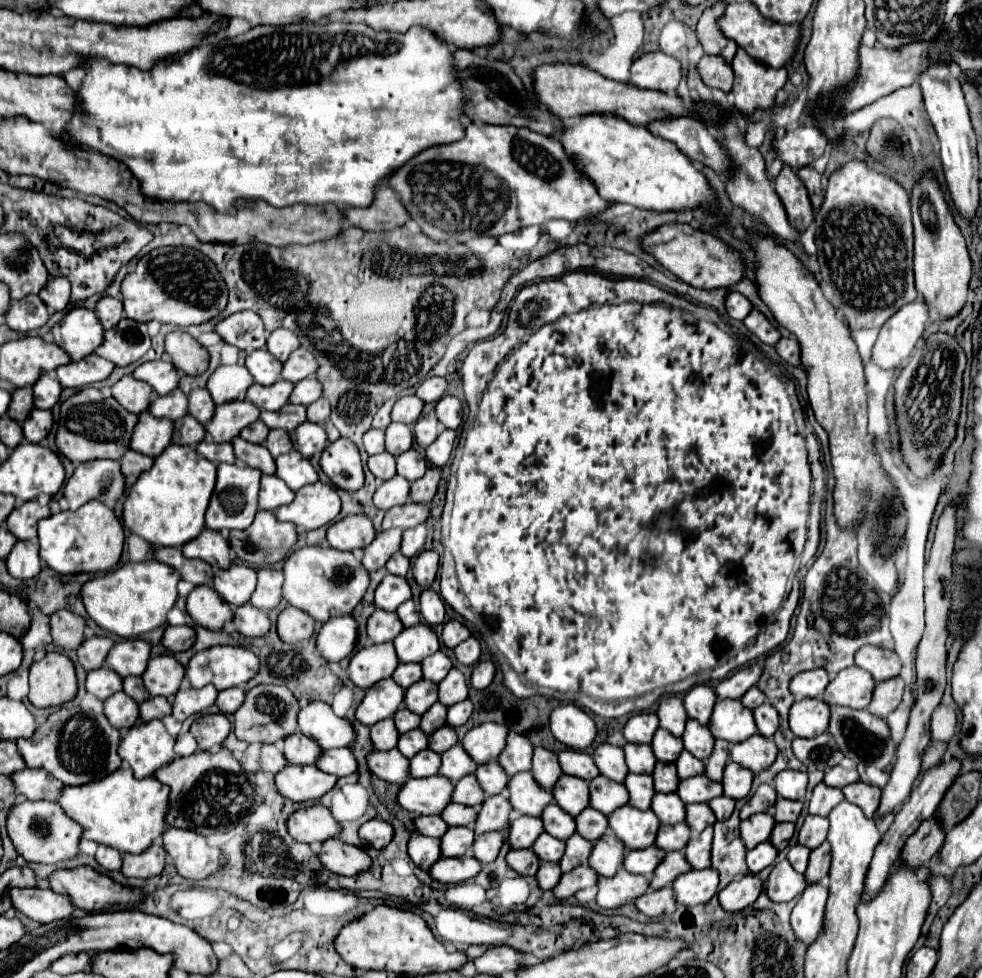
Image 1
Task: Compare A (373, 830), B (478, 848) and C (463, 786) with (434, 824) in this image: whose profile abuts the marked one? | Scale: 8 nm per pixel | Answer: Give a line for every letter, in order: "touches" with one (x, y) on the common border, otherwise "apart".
A: apart
B: apart
C: apart

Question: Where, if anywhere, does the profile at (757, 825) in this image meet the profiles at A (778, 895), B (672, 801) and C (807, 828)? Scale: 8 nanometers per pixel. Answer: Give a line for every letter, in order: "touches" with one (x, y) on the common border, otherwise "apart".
A: apart
B: apart
C: apart

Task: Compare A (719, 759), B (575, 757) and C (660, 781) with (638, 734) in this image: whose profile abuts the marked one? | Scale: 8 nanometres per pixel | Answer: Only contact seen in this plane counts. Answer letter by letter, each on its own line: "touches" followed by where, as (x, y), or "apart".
A: apart
B: apart
C: apart

